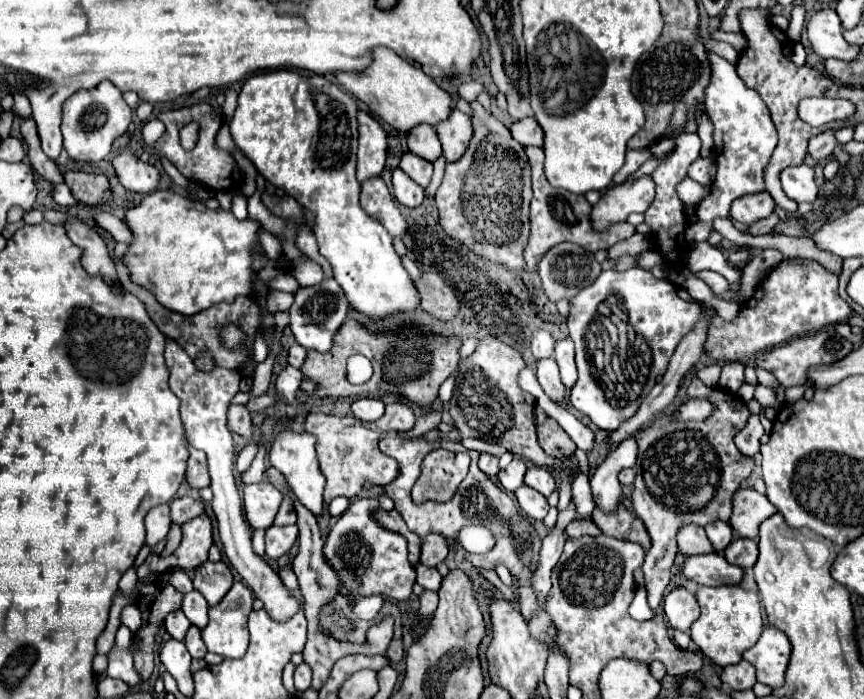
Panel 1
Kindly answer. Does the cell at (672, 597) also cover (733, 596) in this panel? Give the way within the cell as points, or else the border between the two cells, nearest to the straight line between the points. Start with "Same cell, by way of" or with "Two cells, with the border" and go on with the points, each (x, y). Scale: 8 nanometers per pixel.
Two cells, with the border (690, 634), (691, 626), (698, 620), (698, 617), (700, 616), (700, 606), (698, 605), (698, 600), (696, 599), (695, 592)

